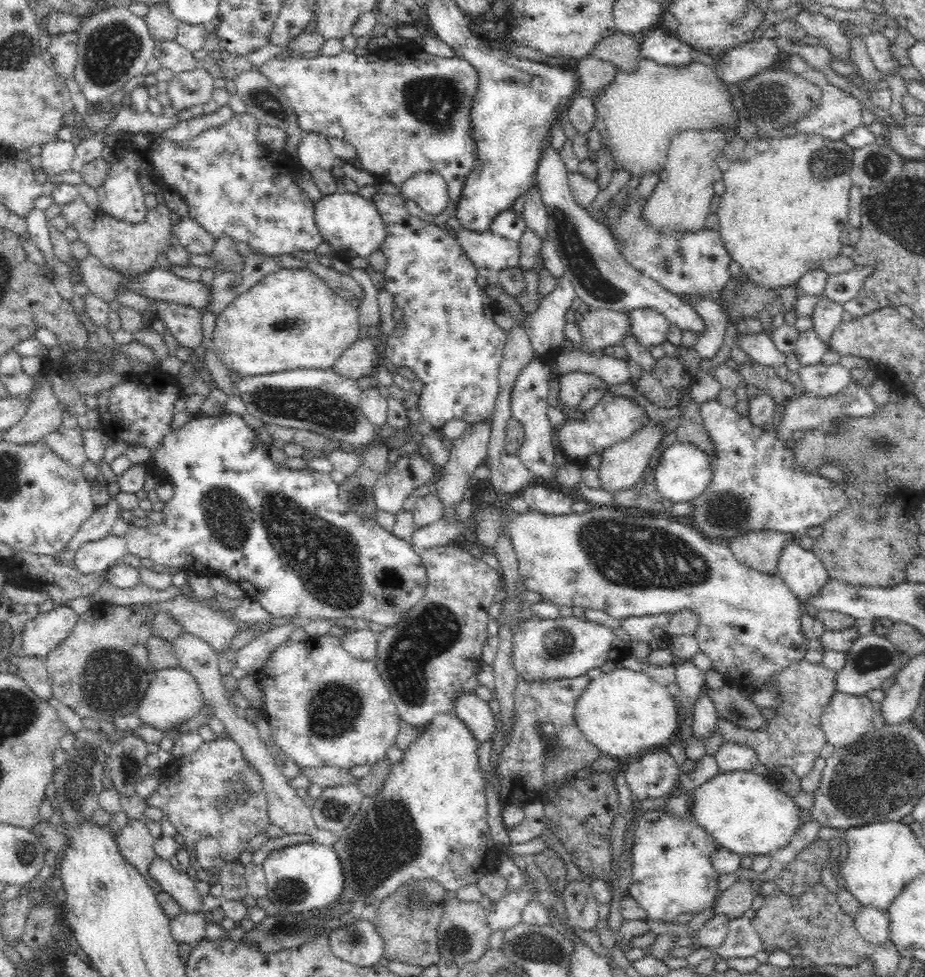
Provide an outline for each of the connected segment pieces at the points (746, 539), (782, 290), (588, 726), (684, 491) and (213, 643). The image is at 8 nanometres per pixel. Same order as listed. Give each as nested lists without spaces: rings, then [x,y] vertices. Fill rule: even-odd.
[[[748,530],[728,540],[735,560],[766,574],[777,574],[779,555],[786,545],[786,536],[778,530]]]
[[[730,274],[720,292],[720,306],[729,323],[739,323],[747,318],[760,318],[762,312],[771,316],[790,312],[801,294],[796,284],[768,289],[750,282],[744,274],[742,278],[734,278]]]
[[[616,667],[609,672],[602,672],[593,680],[588,680],[586,687],[576,703],[574,718],[587,741],[600,749],[602,755],[609,754],[616,760],[626,756],[640,757],[649,750],[671,743],[680,728],[681,716],[675,698],[644,671]]]
[[[676,442],[672,444],[656,461],[656,487],[664,499],[672,502],[688,502],[706,494],[708,486],[712,484],[711,458],[694,444]]]
[[[179,594],[158,605],[173,616],[185,632],[204,640],[217,653],[232,649],[232,640],[240,633],[238,620],[217,612],[201,600],[186,599]]]

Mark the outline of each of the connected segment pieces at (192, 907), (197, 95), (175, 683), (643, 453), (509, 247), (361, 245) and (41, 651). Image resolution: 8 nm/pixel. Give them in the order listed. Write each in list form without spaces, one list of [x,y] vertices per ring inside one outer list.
[[[154,858],[149,866],[152,876],[162,890],[170,894],[186,914],[202,914],[203,898],[194,880],[179,869],[174,869],[168,859]]]
[[[202,67],[187,71],[168,81],[167,96],[170,106],[179,114],[192,107],[206,104],[211,99],[214,88],[213,77]]]
[[[180,667],[163,668],[153,672],[146,696],[136,708],[142,724],[153,726],[158,732],[169,732],[194,718],[206,706],[202,688],[193,674]]]
[[[648,424],[648,426],[644,426],[642,430],[638,430],[637,432],[638,434],[634,434],[630,440],[616,442],[616,444],[612,444],[612,446],[606,448],[600,454],[602,461],[597,472],[600,482],[599,488],[602,490],[613,494],[614,492],[618,492],[618,490],[632,487],[642,478],[644,472],[650,466],[653,460],[653,453],[662,441],[665,431],[660,426]]]
[[[464,228],[456,231],[454,237],[477,269],[486,267],[498,271],[518,264],[519,243],[503,238],[490,229],[476,232]]]
[[[344,189],[344,192],[322,195],[315,201],[314,209],[316,224],[323,240],[332,245],[334,252],[340,252],[340,258],[359,256],[368,259],[372,252],[381,250],[386,238],[386,227],[372,199]]]
[[[65,605],[41,612],[25,624],[17,656],[46,658],[70,634],[77,618],[76,612]]]

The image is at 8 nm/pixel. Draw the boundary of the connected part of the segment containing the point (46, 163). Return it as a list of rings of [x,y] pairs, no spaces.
[[[54,140],[44,143],[41,148],[41,166],[49,177],[71,171],[75,141]]]

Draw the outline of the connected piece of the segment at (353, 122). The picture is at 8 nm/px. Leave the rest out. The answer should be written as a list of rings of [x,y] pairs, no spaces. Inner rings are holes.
[[[412,42],[388,50],[386,60],[376,54],[356,55],[343,50],[335,56],[316,55],[313,58],[295,57],[287,60],[272,57],[259,67],[259,71],[289,98],[302,130],[320,132],[326,137],[336,136],[349,142],[356,148],[364,170],[382,176],[399,187],[418,172],[440,173],[447,182],[449,192],[447,210],[438,216],[430,215],[409,198],[404,200],[404,206],[409,214],[443,227],[446,227],[449,218],[456,217],[457,202],[462,196],[465,180],[476,170],[477,146],[471,110],[480,78],[472,64],[456,56],[442,58],[426,54]]]

